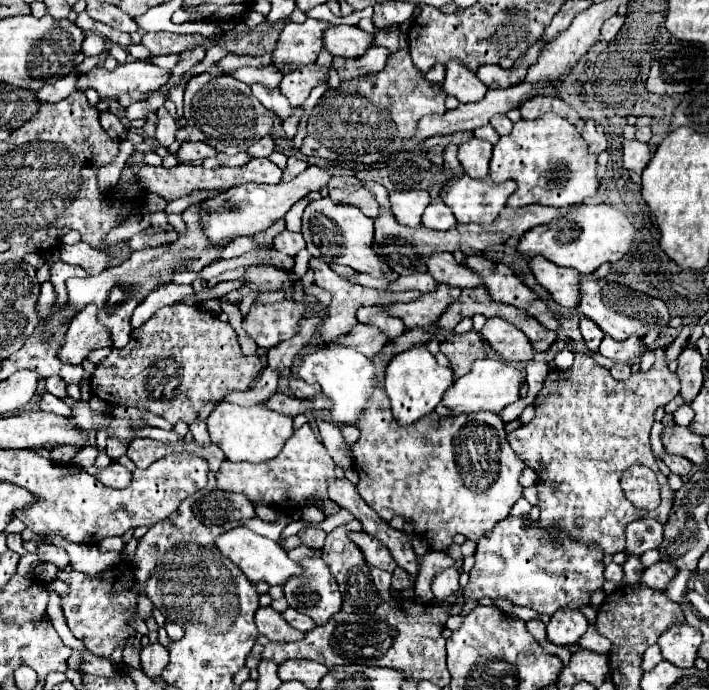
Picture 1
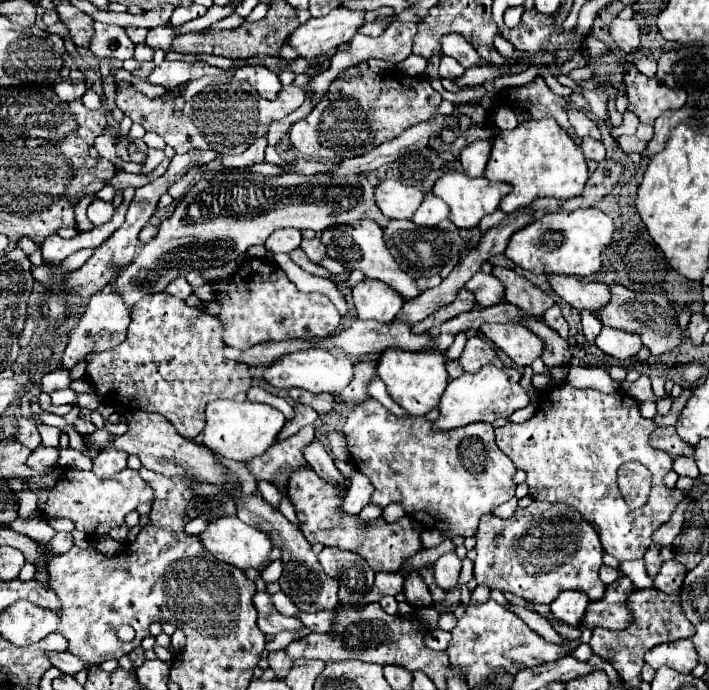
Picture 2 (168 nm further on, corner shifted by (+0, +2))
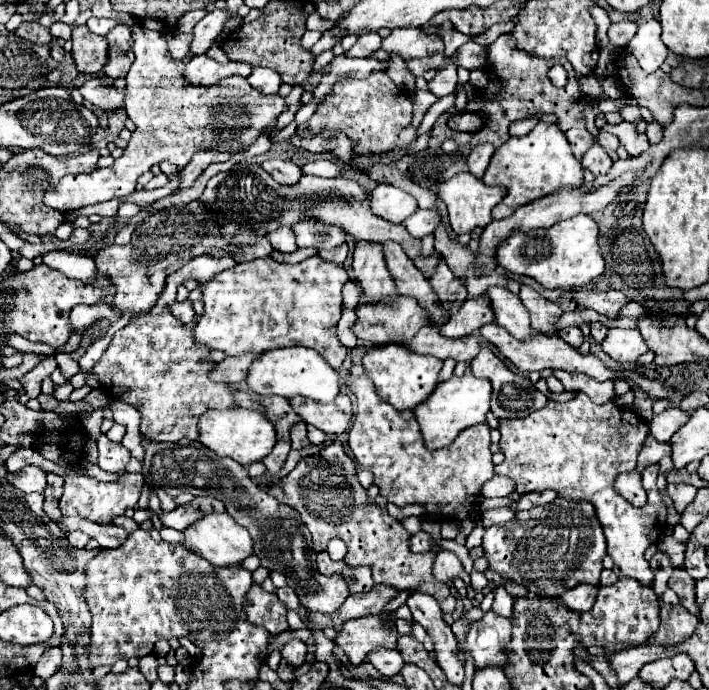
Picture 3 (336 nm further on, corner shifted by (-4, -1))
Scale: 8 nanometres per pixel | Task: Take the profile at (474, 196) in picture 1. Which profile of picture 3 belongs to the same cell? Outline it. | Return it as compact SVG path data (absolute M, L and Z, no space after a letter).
M458 173L444 181L438 189L438 197L446 203L448 207L448 217L452 229L460 233L470 233L476 227L486 227L492 221L492 209L498 205L506 195L504 187L488 187L480 179L476 179L472 173Z

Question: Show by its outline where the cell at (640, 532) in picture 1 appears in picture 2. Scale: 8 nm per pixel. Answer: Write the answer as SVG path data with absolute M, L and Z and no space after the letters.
M684 496L684 500L682 500L682 502L676 506L676 510L672 512L670 520L654 532L654 538L652 538L654 542L660 542L662 546L668 546L668 544L674 542L674 538L678 536L678 532L680 532L682 526L684 526L684 512L686 512L690 500L692 500L690 496Z

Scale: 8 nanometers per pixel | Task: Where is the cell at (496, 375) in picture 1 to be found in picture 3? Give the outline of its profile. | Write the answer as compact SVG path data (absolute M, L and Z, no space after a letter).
M454 375L448 381L440 383L436 391L422 405L418 405L418 409L414 409L426 447L428 449L448 447L462 429L486 423L486 415L490 413L490 397L492 397L492 383L486 379L476 379L474 375L464 377Z

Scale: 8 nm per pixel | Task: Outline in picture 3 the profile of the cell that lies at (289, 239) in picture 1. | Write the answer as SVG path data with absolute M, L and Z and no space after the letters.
M280 227L280 229L272 231L272 233L268 233L268 241L272 243L272 247L276 251L282 251L282 253L292 253L292 251L298 249L294 231L290 227Z

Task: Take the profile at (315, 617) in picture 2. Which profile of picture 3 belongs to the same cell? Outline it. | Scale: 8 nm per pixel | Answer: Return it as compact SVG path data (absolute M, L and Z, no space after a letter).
M378 615L360 617L344 621L342 629L334 637L334 643L344 649L352 665L360 665L362 659L378 645L394 649L396 645L396 629L388 629Z

